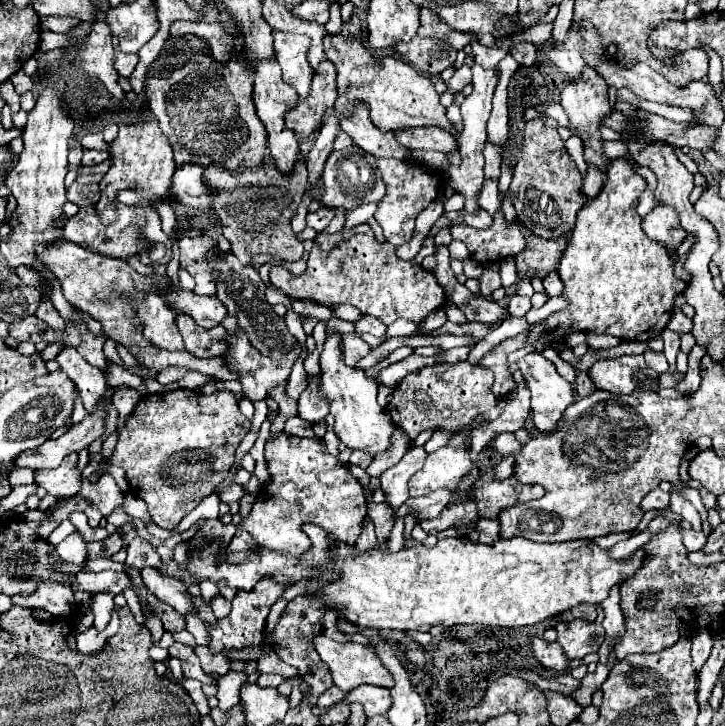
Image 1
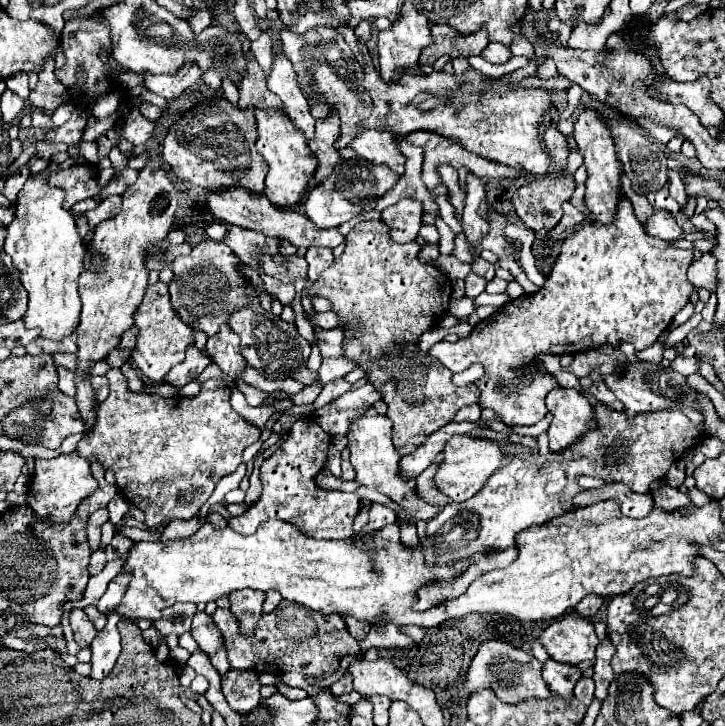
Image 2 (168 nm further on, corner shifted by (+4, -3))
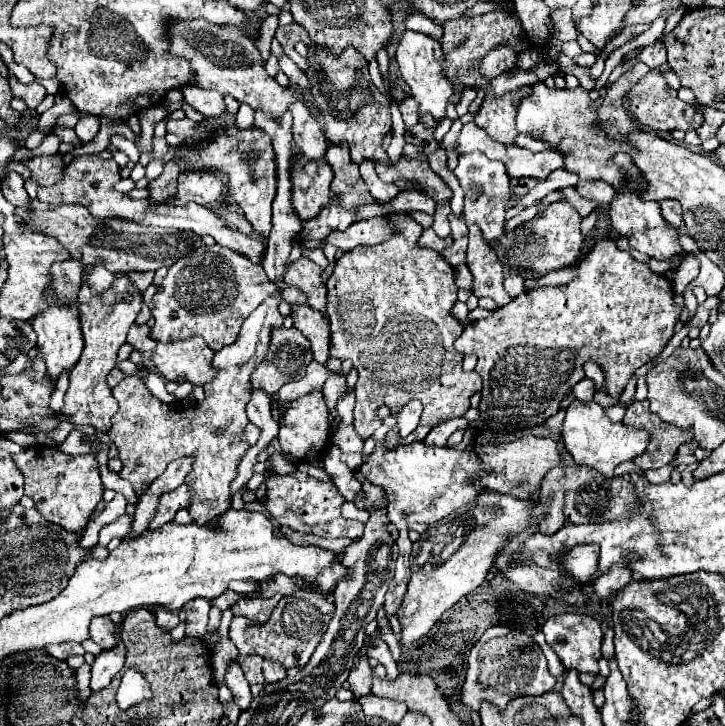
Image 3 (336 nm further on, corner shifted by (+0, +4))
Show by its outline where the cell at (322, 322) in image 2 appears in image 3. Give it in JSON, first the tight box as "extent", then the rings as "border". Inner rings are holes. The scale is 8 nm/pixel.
{"extent":[150,245,306,351],"border":[[[222,245],[200,247],[180,257],[168,269],[162,289],[154,295],[154,325],[150,337],[156,341],[172,341],[200,335],[210,349],[218,351],[224,345],[234,343],[244,319],[274,293],[280,293],[290,305],[306,303],[306,295],[302,295],[298,287],[278,287],[278,283],[270,283],[262,265],[252,263],[246,255],[238,255],[238,251],[230,251]]]}

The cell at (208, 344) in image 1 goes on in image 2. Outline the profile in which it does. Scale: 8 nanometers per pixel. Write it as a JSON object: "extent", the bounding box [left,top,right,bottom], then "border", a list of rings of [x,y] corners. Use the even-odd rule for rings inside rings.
{"extent":[166,346,210,388],"border":[[[190,346],[190,350],[186,350],[186,360],[178,366],[174,366],[166,376],[166,384],[172,384],[176,388],[182,388],[184,384],[192,382],[208,364],[210,364],[210,356],[204,356],[202,352],[198,352],[194,346]]]}

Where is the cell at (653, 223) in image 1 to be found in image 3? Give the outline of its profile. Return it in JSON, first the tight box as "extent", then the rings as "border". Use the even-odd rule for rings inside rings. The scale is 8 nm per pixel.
{"extent":[660,199,682,229],"border":[[[666,199],[666,201],[660,203],[660,207],[662,207],[662,217],[664,217],[664,221],[666,221],[670,227],[678,229],[678,227],[682,225],[682,207],[680,207],[680,203],[678,203],[678,201],[672,201],[672,199]]]}

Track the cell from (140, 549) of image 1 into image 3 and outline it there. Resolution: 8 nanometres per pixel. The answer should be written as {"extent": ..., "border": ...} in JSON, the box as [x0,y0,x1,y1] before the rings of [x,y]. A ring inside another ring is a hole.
{"extent":[90,635,126,691],"border":[[[118,635],[116,647],[112,647],[110,651],[102,651],[94,659],[92,683],[90,683],[92,691],[100,691],[102,687],[106,687],[112,681],[112,677],[124,667],[124,657],[126,657],[126,647]]]}

